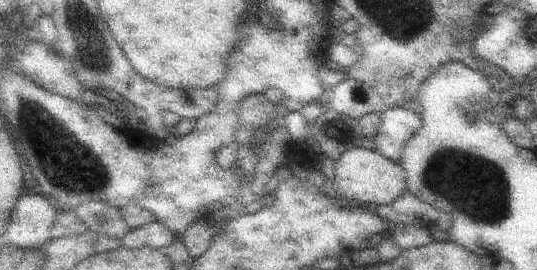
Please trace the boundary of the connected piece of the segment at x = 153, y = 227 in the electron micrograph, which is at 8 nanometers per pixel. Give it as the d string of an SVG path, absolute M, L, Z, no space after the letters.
M157 220L148 223L146 226L129 229L128 234L121 240L122 246L136 250L143 246L149 246L153 249L163 249L172 244L175 239L175 232L169 229L165 224Z

